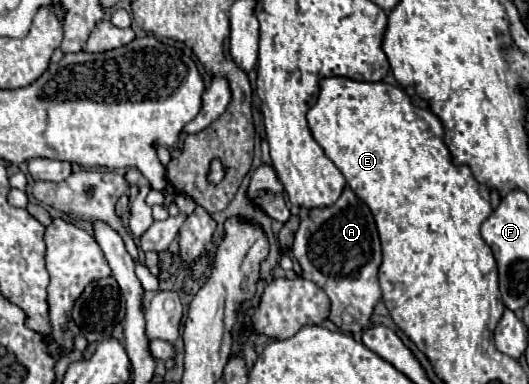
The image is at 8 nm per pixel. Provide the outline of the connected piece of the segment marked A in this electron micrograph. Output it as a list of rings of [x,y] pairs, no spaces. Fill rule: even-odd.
[[[347,187],[335,205],[311,209],[295,233],[293,255],[301,265],[301,275],[317,283],[331,299],[329,321],[343,333],[361,335],[381,299],[377,281],[381,243],[369,207]]]

